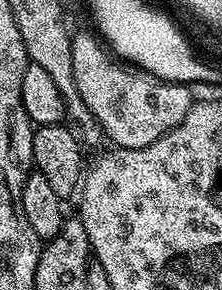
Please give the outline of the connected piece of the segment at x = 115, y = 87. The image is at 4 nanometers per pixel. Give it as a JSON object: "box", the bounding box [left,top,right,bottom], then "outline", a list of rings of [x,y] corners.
{"box":[71,31,193,148],"outline":[[[94,31],[78,32],[71,37],[71,57],[73,58],[73,82],[77,82],[77,90],[89,112],[93,114],[99,131],[107,136],[116,148],[140,148],[157,142],[169,130],[176,128],[189,114],[193,97],[192,89],[186,84],[170,84],[168,80],[159,80],[155,76],[140,74],[132,65],[122,61],[114,52],[105,47],[104,41]]]}

